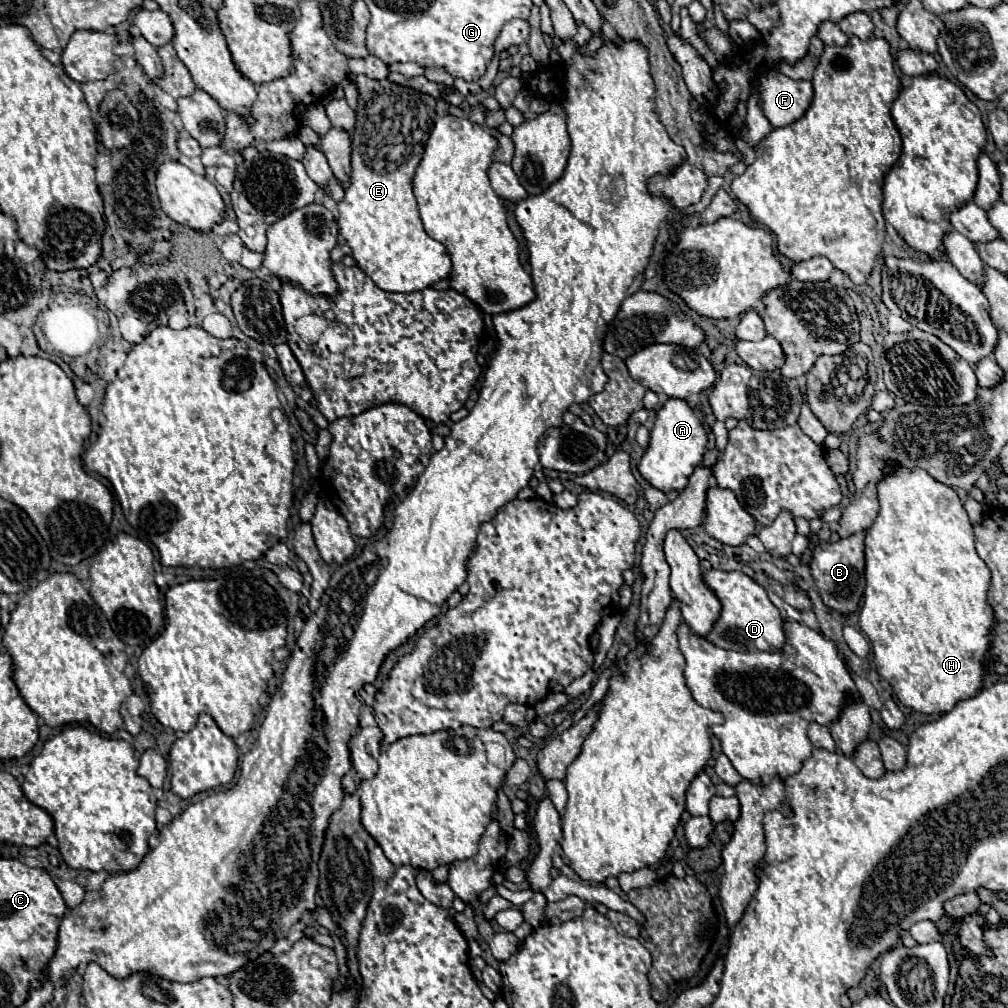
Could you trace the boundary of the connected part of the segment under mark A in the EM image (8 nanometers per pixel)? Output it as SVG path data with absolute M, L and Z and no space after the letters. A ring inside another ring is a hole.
M667 398L667 402L657 410L649 446L639 462L639 472L647 482L651 482L655 488L663 492L683 490L693 470L701 464L705 448L707 448L707 430L699 410L689 406L687 400Z

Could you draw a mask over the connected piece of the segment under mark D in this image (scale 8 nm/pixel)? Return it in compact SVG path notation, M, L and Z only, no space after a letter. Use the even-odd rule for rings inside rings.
M709 570L703 574L705 584L717 594L723 604L721 618L713 626L713 630L705 636L719 648L737 650L737 652L777 652L785 644L783 632L783 618L779 610L769 600L763 586L759 586L753 578L743 572L723 572L723 570Z

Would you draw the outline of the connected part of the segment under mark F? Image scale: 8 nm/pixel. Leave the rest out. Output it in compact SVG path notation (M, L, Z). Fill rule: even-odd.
M777 70L763 72L757 78L757 90L761 110L775 128L799 120L813 100L811 82L791 80Z

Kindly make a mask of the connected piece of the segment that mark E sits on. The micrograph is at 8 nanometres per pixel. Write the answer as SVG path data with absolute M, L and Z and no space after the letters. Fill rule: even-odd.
M353 76L359 90L357 124L351 134L351 186L345 190L345 198L339 202L339 236L351 246L353 258L359 268L373 278L373 282L387 292L415 292L433 286L435 282L449 278L451 258L441 242L433 240L419 218L417 200L413 196L413 174L419 166L425 144L433 130L437 98L417 92L413 88L395 84L391 80L373 80L369 76Z

